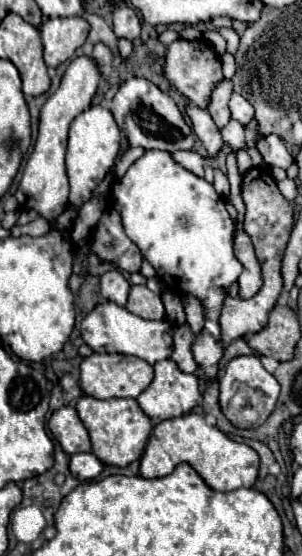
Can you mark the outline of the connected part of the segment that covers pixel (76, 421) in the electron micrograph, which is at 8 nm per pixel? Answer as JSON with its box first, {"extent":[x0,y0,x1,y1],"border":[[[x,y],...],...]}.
{"extent":[48,406,90,456],"border":[[[62,406],[54,410],[54,414],[48,420],[48,428],[66,454],[72,456],[78,452],[90,452],[88,432],[72,406]]]}

